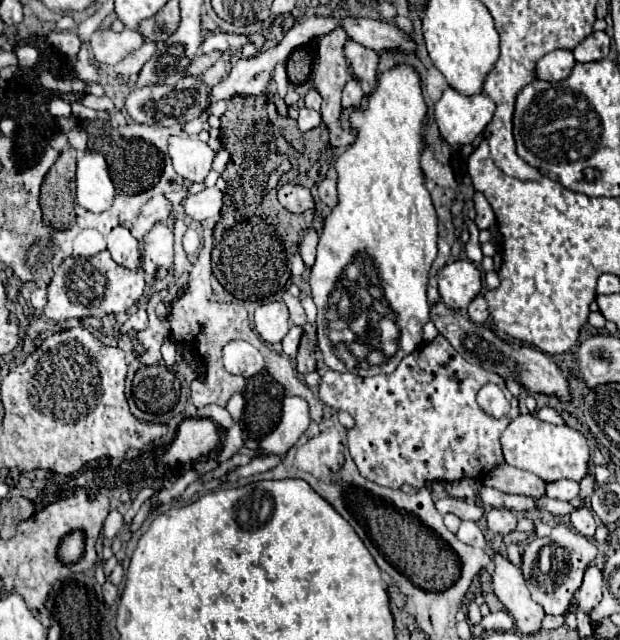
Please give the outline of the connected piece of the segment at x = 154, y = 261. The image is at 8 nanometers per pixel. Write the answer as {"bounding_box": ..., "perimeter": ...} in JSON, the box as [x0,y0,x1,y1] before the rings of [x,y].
{"bounding_box":[144,224,174,280],"perimeter":[[[154,224],[152,230],[144,236],[144,272],[148,280],[164,278],[172,268],[174,260],[174,234],[164,224]]]}

